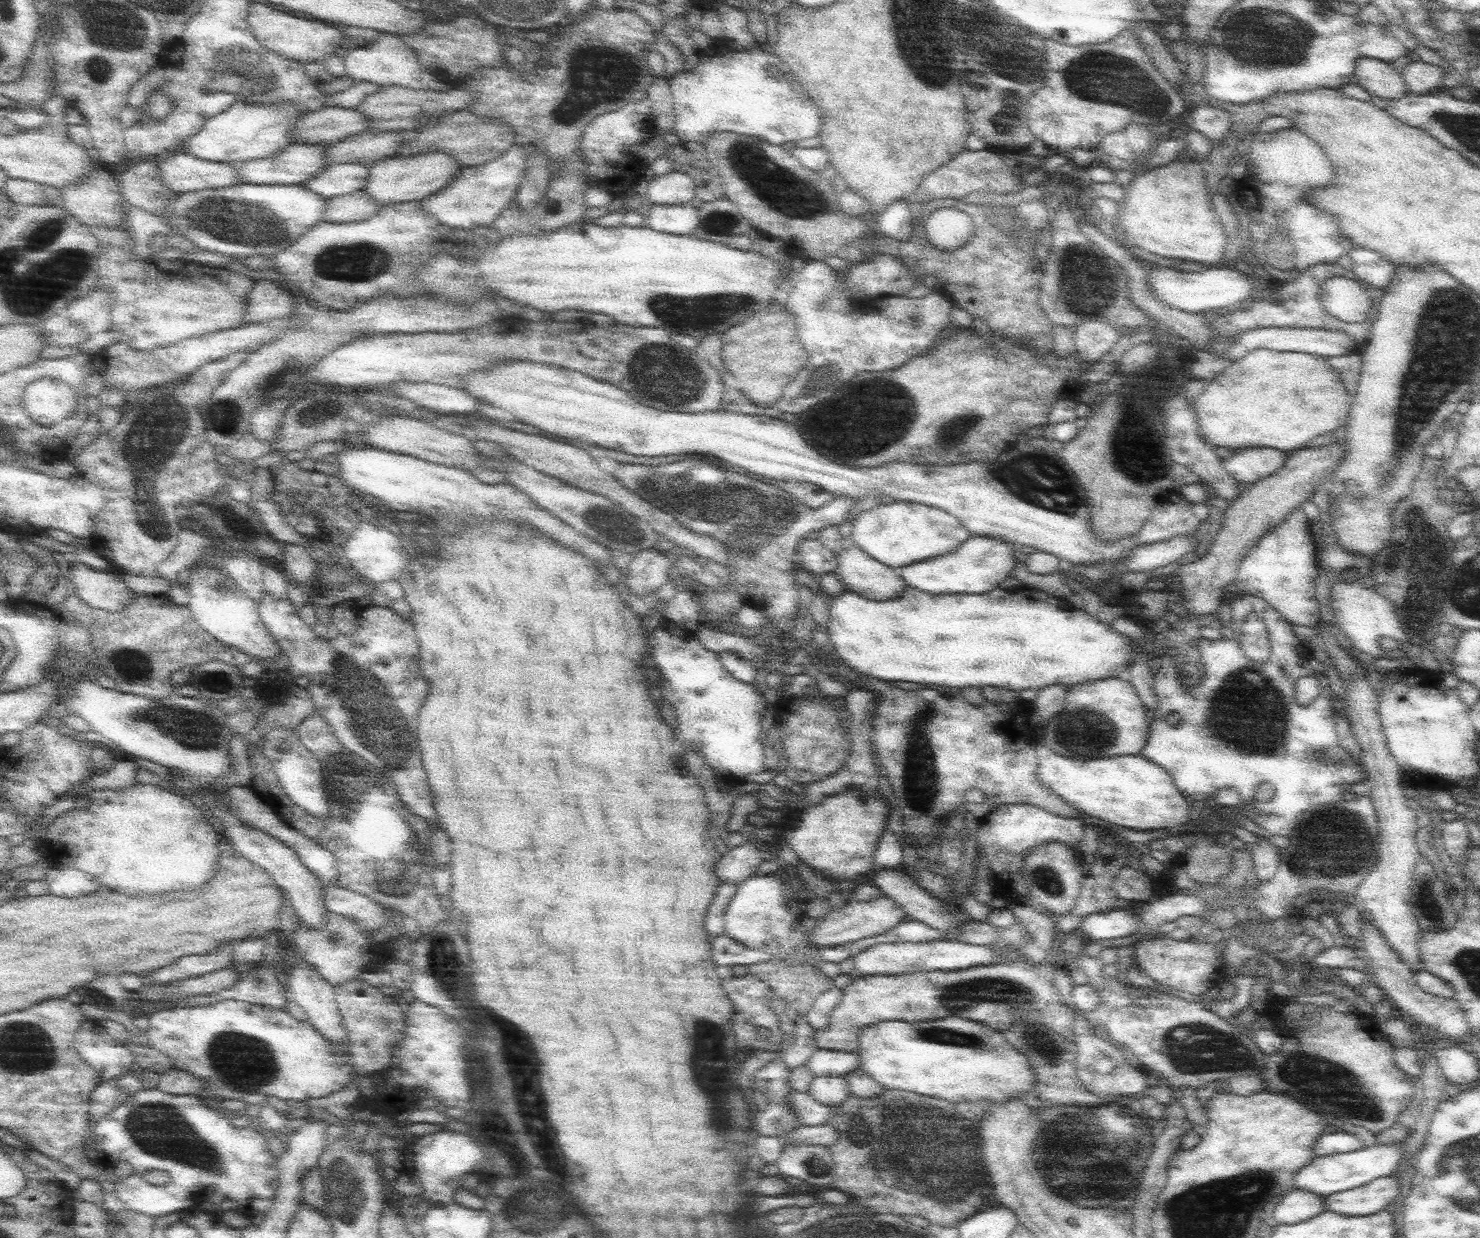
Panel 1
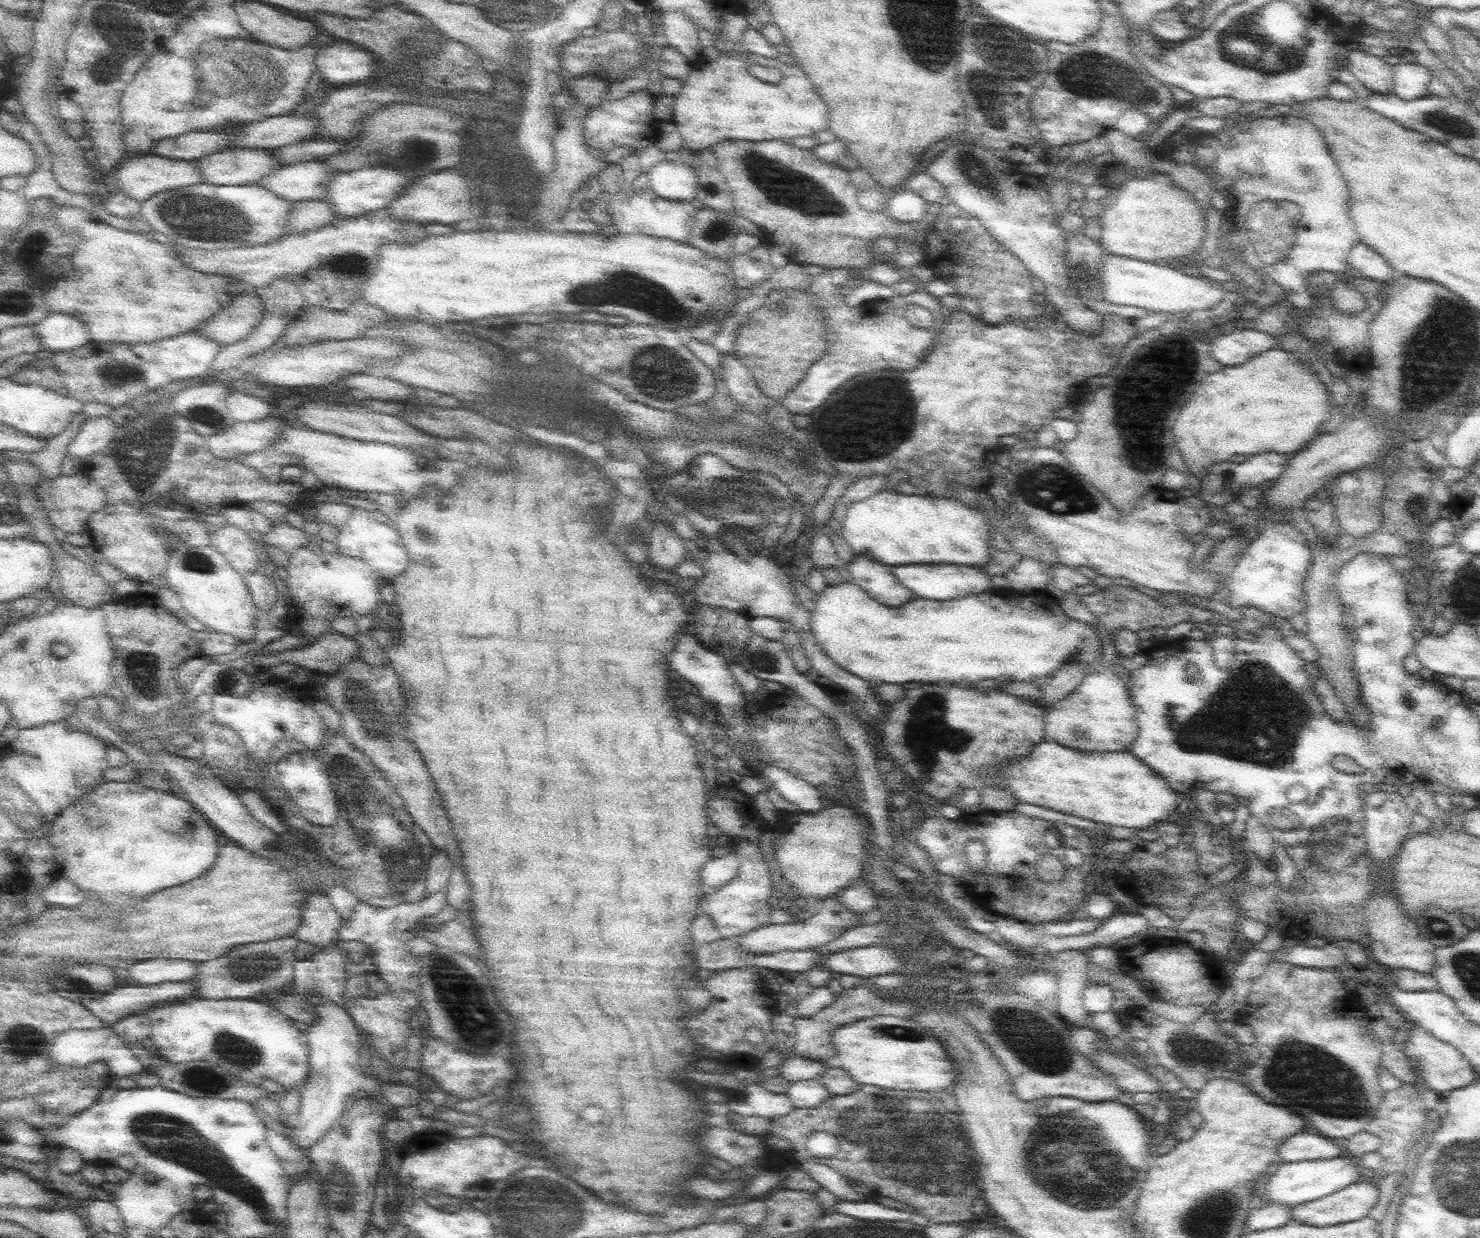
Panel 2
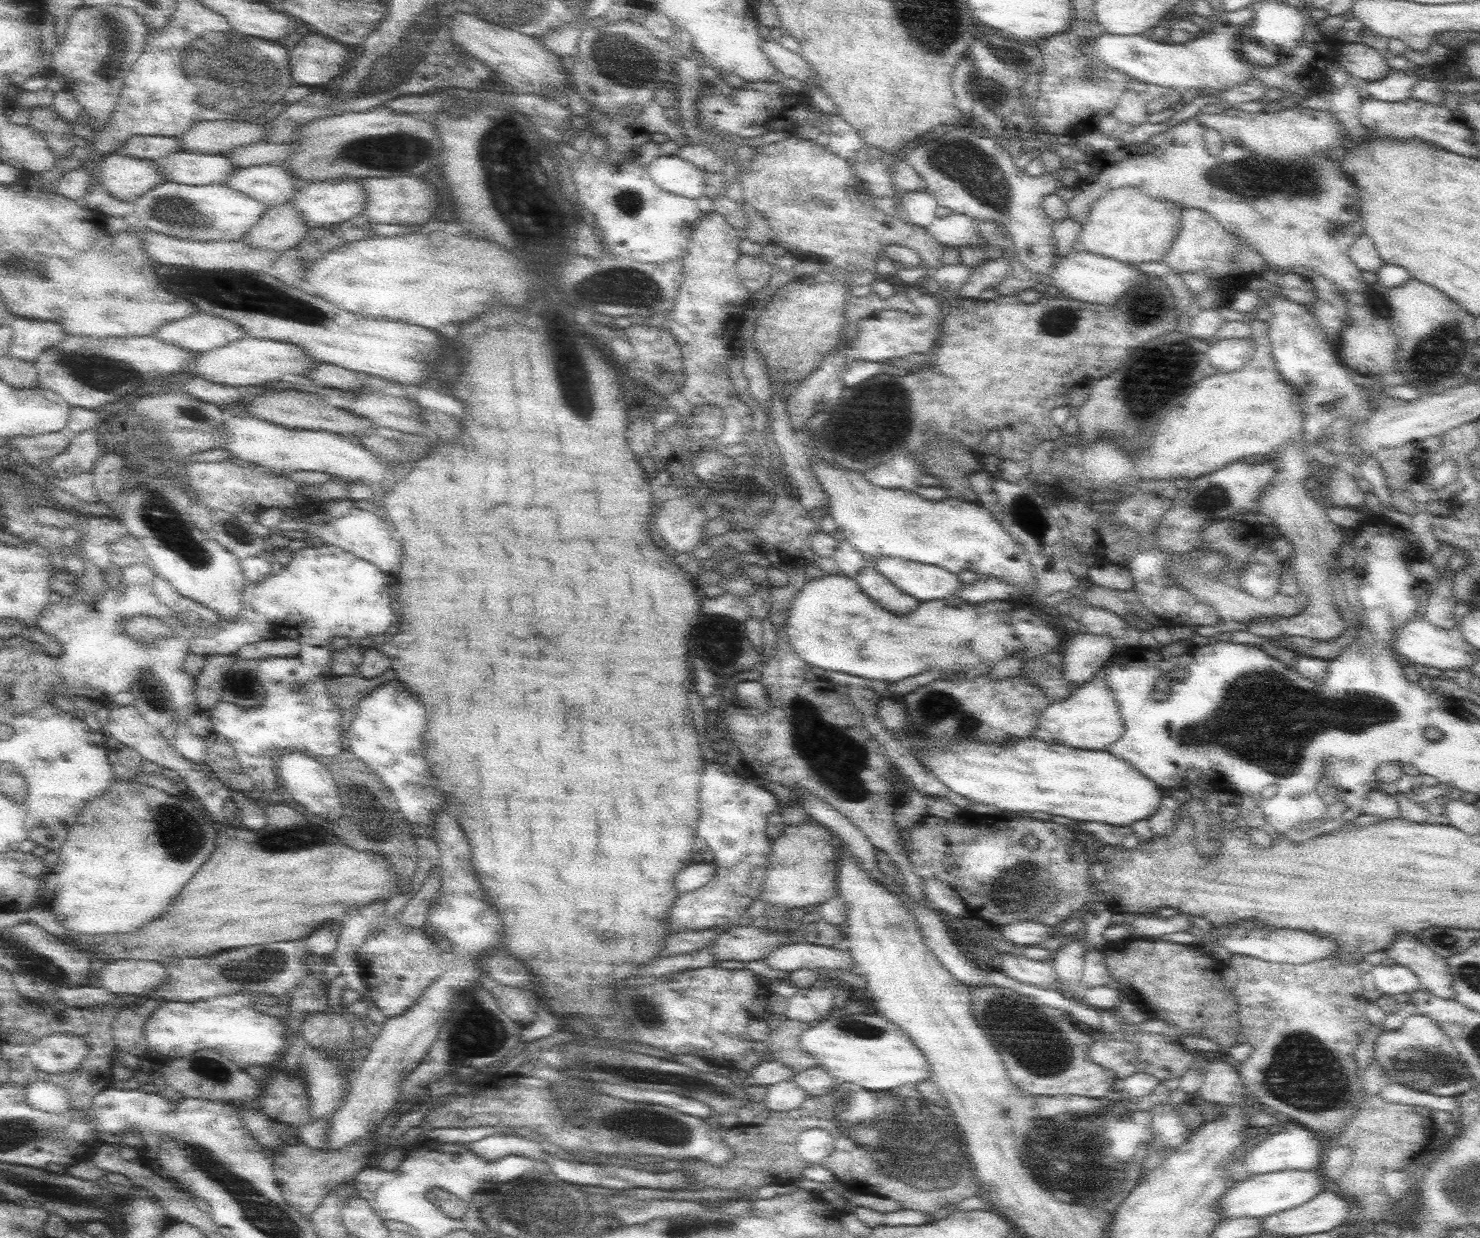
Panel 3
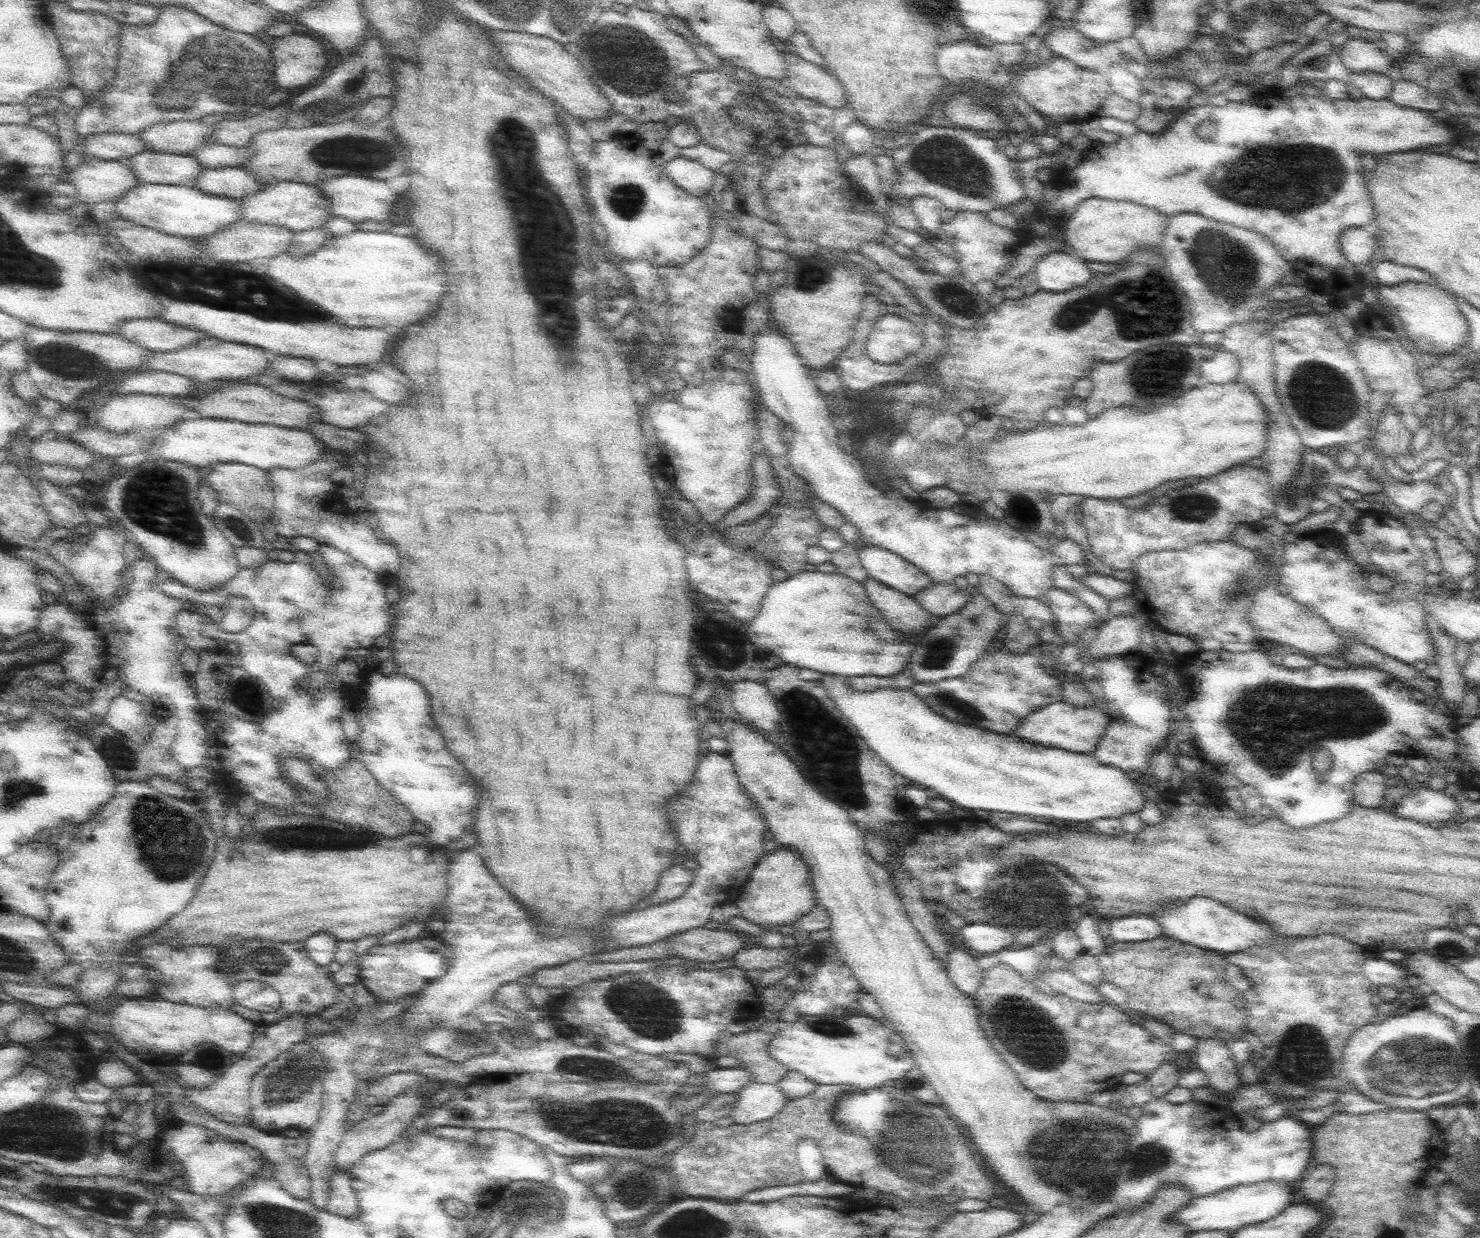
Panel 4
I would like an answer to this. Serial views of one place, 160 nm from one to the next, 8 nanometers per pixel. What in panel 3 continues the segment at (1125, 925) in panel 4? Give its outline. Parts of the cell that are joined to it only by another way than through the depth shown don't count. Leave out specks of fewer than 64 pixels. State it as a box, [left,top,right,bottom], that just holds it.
[1127,913,1193,939]

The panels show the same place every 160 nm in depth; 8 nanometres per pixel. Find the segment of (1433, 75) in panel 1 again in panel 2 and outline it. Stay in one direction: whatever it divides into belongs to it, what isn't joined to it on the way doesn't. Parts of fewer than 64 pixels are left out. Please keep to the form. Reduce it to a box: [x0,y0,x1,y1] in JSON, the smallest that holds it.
[1392,60,1433,100]

